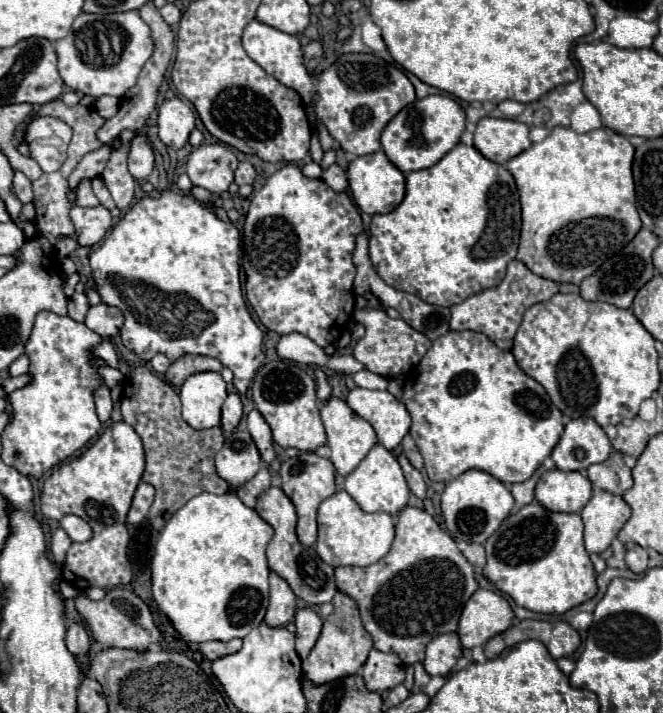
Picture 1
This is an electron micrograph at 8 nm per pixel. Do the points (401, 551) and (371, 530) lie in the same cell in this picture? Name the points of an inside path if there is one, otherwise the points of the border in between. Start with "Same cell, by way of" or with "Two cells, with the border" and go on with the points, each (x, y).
Two cells, with the border (335, 569), (344, 566), (370, 566), (370, 564), (374, 564), (374, 562), (378, 562), (378, 560), (386, 556), (395, 538), (395, 517)

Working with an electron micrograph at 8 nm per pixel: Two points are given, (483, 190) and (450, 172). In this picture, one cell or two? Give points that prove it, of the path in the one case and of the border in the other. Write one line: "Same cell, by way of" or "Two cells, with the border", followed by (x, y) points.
Same cell, by way of (467, 184)

